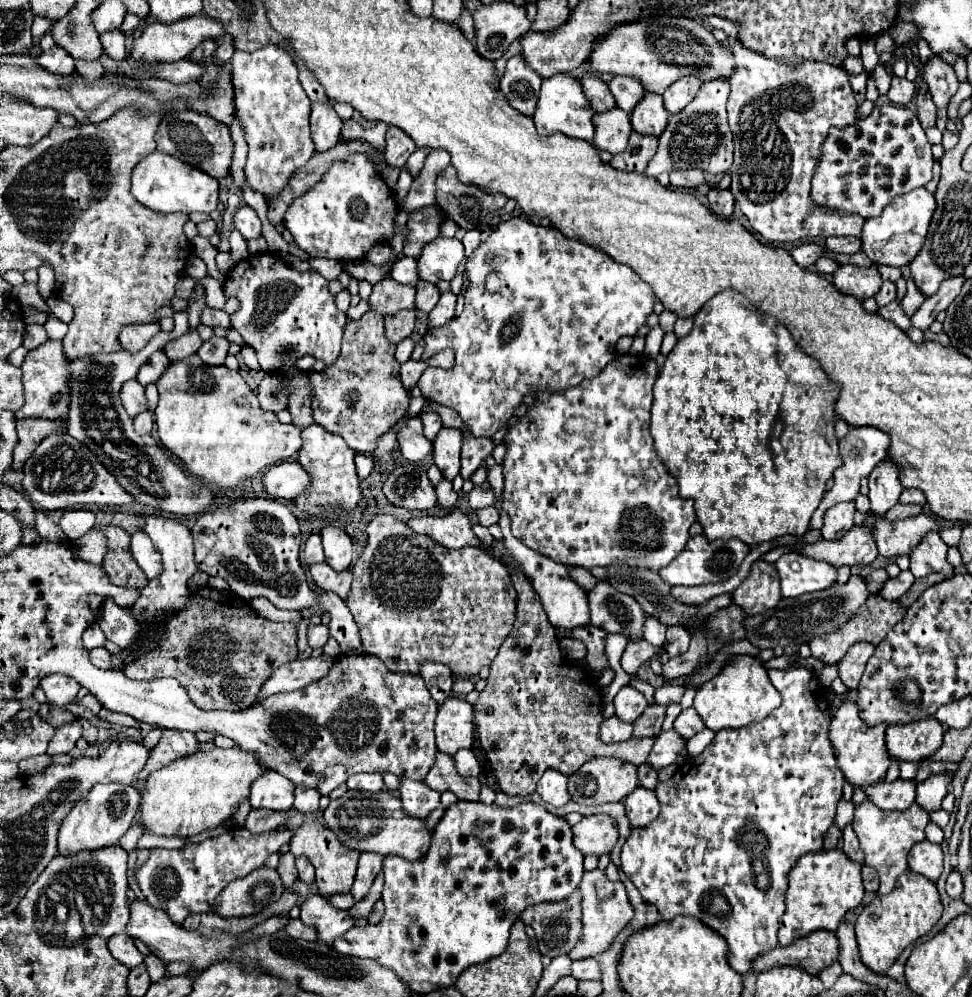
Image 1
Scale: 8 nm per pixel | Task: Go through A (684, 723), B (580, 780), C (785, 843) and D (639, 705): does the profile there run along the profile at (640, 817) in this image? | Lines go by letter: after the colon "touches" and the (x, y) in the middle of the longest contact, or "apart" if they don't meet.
A: apart
B: touches (630, 793)
C: touches (656, 818)
D: apart

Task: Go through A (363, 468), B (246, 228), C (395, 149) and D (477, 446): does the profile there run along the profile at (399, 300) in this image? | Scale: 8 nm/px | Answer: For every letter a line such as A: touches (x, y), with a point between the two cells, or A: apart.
A: apart
B: apart
C: apart
D: apart

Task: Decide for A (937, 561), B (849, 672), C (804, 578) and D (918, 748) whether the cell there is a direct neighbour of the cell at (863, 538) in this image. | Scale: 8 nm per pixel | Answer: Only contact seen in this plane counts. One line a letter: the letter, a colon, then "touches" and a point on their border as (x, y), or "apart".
A: apart
B: apart
C: touches (817, 559)
D: apart

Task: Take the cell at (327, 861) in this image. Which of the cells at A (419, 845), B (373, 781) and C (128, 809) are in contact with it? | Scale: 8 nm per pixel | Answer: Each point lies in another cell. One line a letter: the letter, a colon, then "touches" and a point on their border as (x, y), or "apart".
A: touches (337, 837)
B: apart
C: apart

